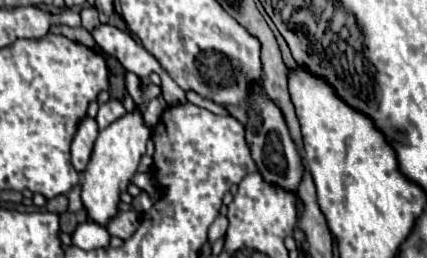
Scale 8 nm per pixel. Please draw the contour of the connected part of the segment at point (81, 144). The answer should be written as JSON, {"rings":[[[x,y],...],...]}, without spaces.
{"rings":[[[84,117],[80,121],[80,127],[78,127],[74,141],[72,141],[72,165],[78,173],[82,173],[86,169],[96,137],[98,137],[96,121],[90,119],[90,117]]]}

